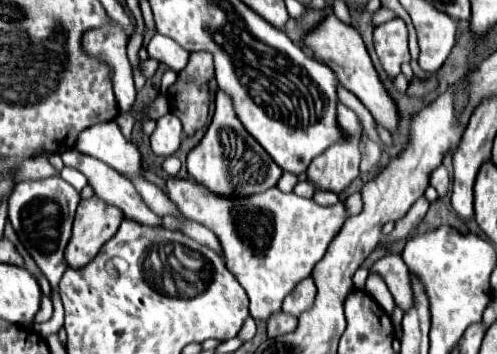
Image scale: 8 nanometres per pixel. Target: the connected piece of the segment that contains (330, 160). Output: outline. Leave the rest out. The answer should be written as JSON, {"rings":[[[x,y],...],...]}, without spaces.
{"rings":[[[341,105],[337,107],[337,121],[341,125],[341,129],[347,133],[347,139],[343,143],[335,143],[331,145],[327,151],[323,151],[317,159],[311,161],[309,169],[307,169],[307,181],[315,185],[315,191],[333,191],[333,193],[343,193],[353,179],[357,179],[359,175],[359,161],[361,161],[361,149],[359,149],[359,137],[361,137],[361,125],[357,115],[349,107]]]}

